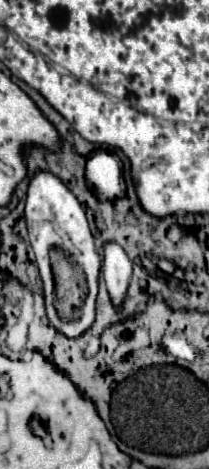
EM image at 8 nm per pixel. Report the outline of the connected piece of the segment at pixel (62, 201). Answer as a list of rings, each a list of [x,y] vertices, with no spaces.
[[[40,173],[30,181],[28,187],[28,199],[26,199],[26,223],[28,223],[28,233],[30,233],[30,243],[32,249],[36,253],[38,259],[38,267],[40,271],[44,269],[46,275],[42,273],[44,279],[50,277],[50,249],[52,247],[62,247],[64,251],[68,251],[74,261],[84,269],[86,279],[88,279],[88,295],[84,301],[84,307],[80,309],[80,319],[76,321],[62,321],[54,309],[54,295],[50,297],[46,293],[46,315],[50,319],[50,325],[54,325],[62,335],[70,337],[70,339],[78,339],[84,335],[84,331],[88,331],[96,319],[96,297],[98,297],[98,275],[100,275],[100,255],[96,251],[94,245],[94,237],[90,233],[88,227],[88,219],[84,209],[80,207],[80,203],[76,201],[76,197],[68,191],[68,187],[54,175],[50,173]]]

